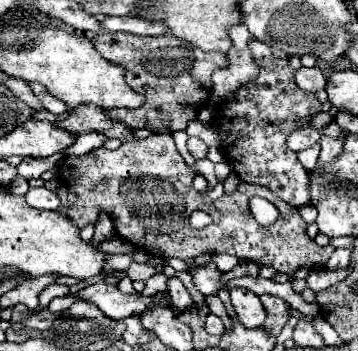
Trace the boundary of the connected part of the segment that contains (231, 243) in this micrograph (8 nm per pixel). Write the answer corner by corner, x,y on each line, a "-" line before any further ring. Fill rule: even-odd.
163,132
163,134
153,134
145,140
129,140
117,150
107,150
107,148
101,146
93,154
83,154
83,156
77,156
73,160
63,158
63,168
65,170
61,170
61,174
59,174
63,184
67,184
67,188
73,190
73,194
79,198
77,200
77,208
79,208
77,218
83,224
97,224
99,214
107,212
109,216
113,216
117,236
131,242
139,250
145,250
151,256
157,256
157,258
175,256
175,258
187,260
187,258
195,258
199,254
227,252
227,254
239,256
239,258
245,258
245,260
253,260
257,264
273,266
277,272
285,272
287,276
291,276
297,268
313,268
313,270
323,268
327,258
329,258
329,256
325,256
325,250
321,246
317,246
307,236
307,232
305,232
307,224
299,216
297,208
279,200
269,188
247,184
247,192
235,190
231,196
221,196
219,200
211,200
205,194
197,192
193,188
195,172
185,164
185,160
175,150
171,134
-
251,196
263,196
279,208
279,220
273,226
261,228
253,220
253,216
249,212
249,198
-
193,210
205,210
207,214
211,214
213,224
203,228
203,230
193,230
191,224
189,224
189,216
191,216

